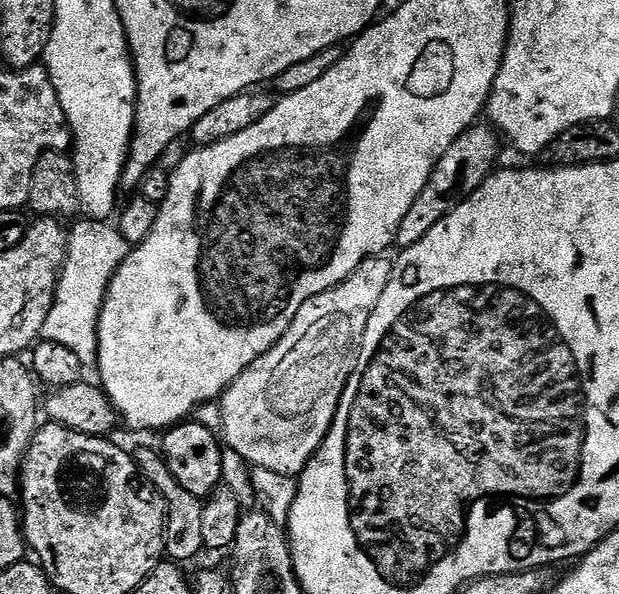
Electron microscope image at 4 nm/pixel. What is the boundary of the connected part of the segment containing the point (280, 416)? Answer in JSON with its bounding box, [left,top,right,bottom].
[220,256,393,476]

